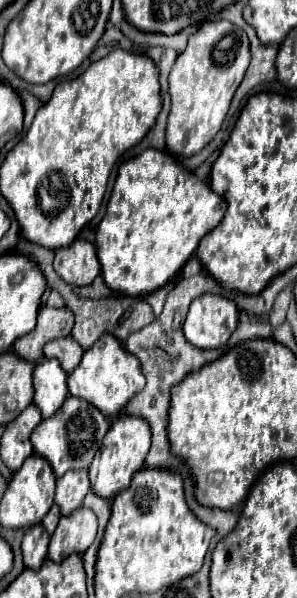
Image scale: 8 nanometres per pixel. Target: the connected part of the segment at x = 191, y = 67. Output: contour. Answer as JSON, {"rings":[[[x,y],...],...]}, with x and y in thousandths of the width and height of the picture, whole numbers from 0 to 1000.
{"rings":[[[768,33],[687,37],[640,64],[572,120],[579,184],[559,214],[559,244],[586,261],[667,258],[741,217],[774,167],[842,104],[842,70],[815,47]]]}

